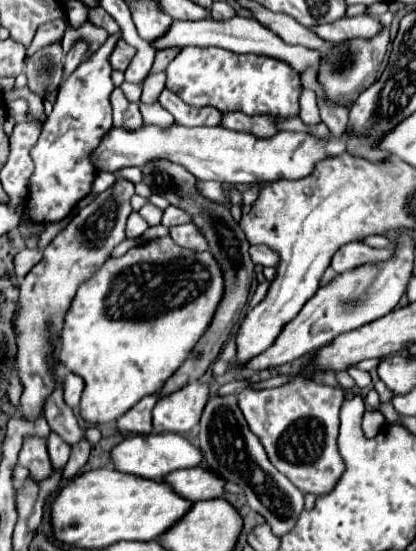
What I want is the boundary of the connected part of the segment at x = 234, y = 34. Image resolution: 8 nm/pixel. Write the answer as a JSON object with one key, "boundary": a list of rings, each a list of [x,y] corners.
{"boundary":[[[235,16],[231,20],[223,20],[223,22],[215,22],[213,18],[195,20],[195,22],[175,20],[171,24],[171,28],[167,30],[167,34],[155,42],[157,50],[169,48],[169,46],[179,46],[179,48],[185,48],[185,46],[201,46],[201,48],[217,46],[217,48],[231,50],[235,54],[263,54],[263,56],[285,60],[297,72],[303,72],[307,66],[315,68],[319,64],[319,56],[321,56],[319,50],[309,50],[309,48],[303,48],[303,46],[289,46],[277,34],[273,34],[271,30],[261,26],[255,18],[241,18],[241,16]]]}

